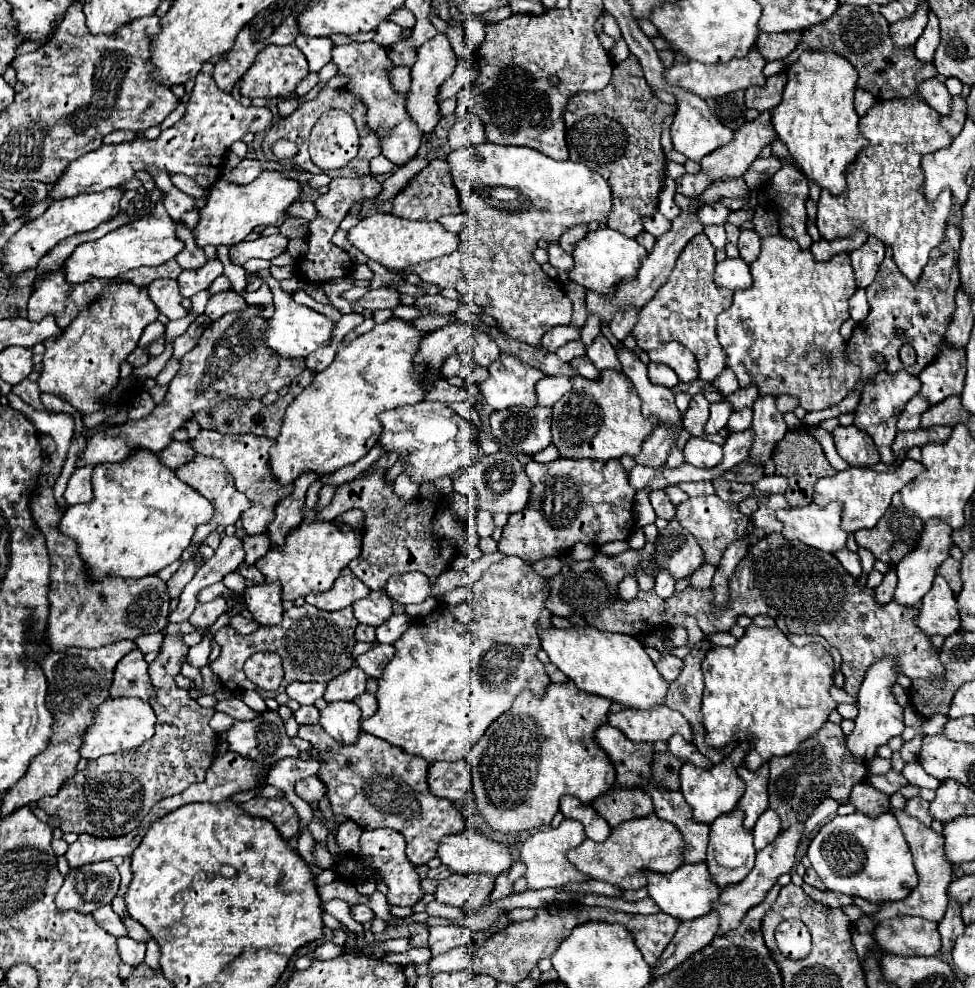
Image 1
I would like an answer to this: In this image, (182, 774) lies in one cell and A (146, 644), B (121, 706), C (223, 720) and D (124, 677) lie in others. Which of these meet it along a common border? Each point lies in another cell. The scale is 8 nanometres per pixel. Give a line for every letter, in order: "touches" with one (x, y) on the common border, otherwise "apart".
A: touches (162, 643)
B: touches (139, 745)
C: touches (210, 724)
D: touches (152, 683)

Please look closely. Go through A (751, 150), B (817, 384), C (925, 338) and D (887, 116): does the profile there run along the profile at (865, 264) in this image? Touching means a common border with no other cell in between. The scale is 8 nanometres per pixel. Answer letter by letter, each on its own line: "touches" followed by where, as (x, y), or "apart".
A: apart
B: touches (853, 271)
C: touches (878, 269)
D: touches (879, 242)

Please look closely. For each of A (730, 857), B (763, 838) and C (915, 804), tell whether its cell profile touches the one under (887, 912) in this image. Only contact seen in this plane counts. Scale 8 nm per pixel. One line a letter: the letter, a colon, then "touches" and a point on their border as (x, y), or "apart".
A: apart
B: apart
C: touches (916, 819)

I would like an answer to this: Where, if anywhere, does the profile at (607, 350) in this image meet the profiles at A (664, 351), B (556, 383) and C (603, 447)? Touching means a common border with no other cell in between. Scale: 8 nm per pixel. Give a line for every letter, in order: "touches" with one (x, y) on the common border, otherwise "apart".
A: apart
B: apart
C: touches (611, 369)

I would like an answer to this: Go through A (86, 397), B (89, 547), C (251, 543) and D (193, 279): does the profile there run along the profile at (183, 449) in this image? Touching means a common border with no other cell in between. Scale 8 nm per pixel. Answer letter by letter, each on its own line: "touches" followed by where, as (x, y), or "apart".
A: apart
B: touches (164, 463)
C: apart
D: apart

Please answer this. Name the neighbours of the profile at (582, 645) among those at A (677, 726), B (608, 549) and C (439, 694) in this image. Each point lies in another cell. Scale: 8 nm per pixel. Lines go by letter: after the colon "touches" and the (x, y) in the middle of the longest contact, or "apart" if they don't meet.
A: touches (645, 709)
B: apart
C: touches (539, 635)

